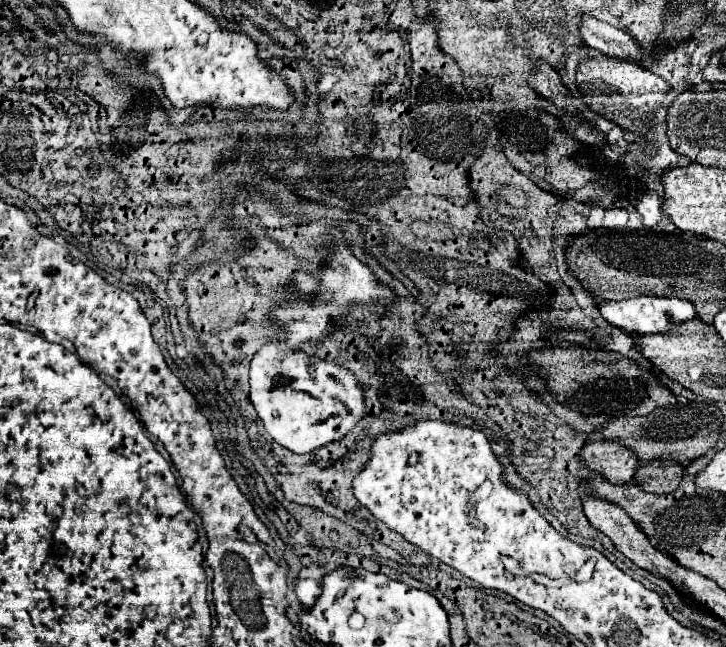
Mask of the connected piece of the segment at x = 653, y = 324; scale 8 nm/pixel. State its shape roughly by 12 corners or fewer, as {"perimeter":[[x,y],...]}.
{"perimeter":[[683,298],[601,302],[603,318],[629,334],[697,318]]}

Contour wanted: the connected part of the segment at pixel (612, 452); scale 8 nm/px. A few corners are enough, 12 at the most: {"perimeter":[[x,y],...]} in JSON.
{"perimeter":[[589,442],[581,458],[613,484],[629,482],[637,458],[617,442]]}

